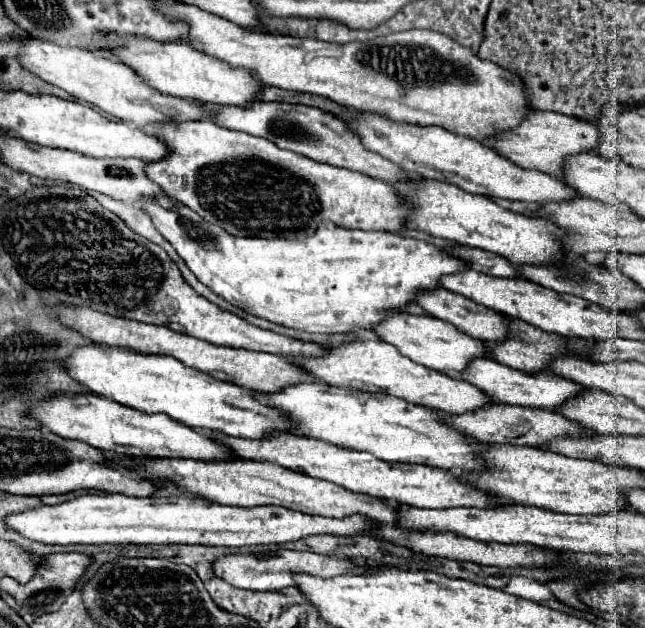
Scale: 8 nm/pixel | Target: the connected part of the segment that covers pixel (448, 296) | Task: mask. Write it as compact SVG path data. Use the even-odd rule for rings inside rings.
M438 288L438 290L430 290L430 292L416 292L414 296L414 304L420 306L422 310L426 310L430 316L434 318L440 318L444 322L450 322L452 326L456 326L460 332L466 332L468 336L472 338L478 338L478 340L504 340L506 338L506 316L504 314L498 314L486 306L480 306L464 296L458 296L450 290L444 290L444 288Z

